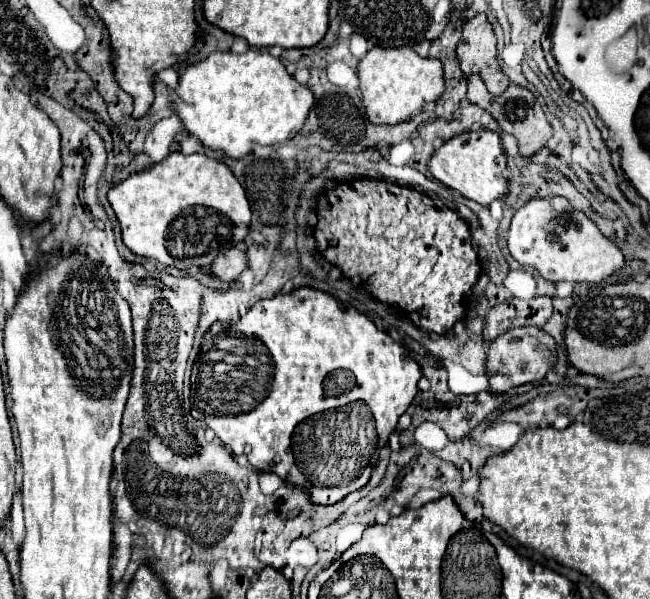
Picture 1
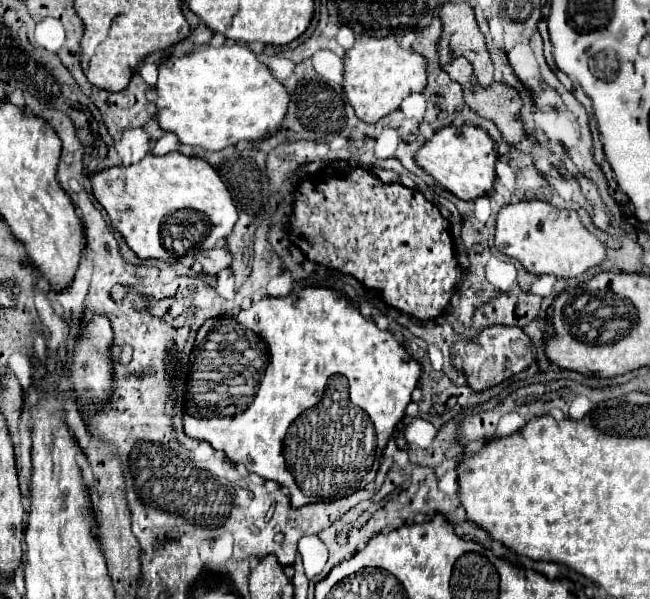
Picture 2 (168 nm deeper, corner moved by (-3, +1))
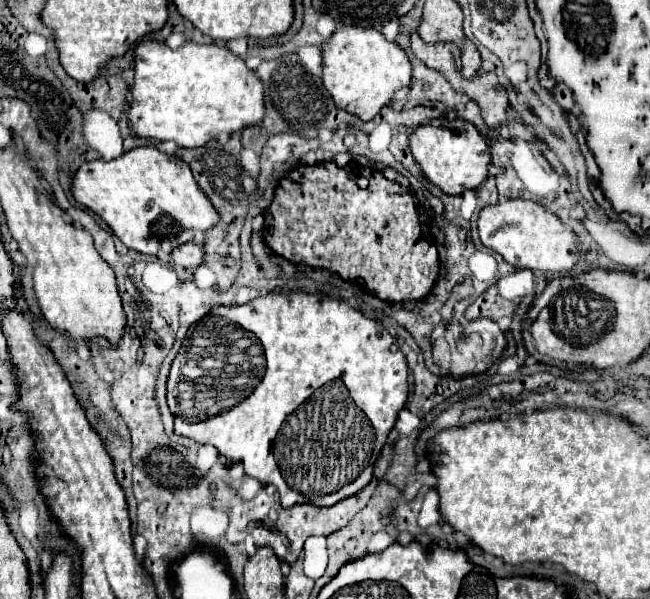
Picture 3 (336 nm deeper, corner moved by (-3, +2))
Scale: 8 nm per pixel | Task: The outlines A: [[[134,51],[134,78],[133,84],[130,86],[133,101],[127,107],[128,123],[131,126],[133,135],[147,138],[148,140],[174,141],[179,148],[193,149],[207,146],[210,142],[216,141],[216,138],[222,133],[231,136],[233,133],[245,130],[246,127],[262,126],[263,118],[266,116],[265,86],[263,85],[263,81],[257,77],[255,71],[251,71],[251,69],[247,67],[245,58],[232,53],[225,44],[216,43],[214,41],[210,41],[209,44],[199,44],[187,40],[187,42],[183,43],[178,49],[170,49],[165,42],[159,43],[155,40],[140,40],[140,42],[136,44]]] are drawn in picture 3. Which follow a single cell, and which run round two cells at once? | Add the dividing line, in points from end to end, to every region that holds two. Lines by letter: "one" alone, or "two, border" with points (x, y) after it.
A: one

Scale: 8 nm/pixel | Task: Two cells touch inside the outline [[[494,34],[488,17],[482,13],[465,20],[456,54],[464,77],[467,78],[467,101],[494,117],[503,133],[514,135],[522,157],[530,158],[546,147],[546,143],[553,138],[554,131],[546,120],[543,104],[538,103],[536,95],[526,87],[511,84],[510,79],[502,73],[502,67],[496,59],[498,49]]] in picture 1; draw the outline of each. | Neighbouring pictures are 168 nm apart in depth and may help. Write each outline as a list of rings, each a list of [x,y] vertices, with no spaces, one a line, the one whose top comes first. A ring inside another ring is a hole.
[[[482,13],[465,20],[460,43],[456,47],[457,60],[460,60],[464,77],[479,75],[488,91],[494,96],[502,95],[510,86],[510,79],[502,73],[496,55],[496,35]]]
[[[479,75],[469,76],[467,78],[467,87],[468,103],[477,105],[487,111],[499,123],[503,133],[514,135],[522,157],[530,158],[536,155],[553,138],[554,131],[546,120],[546,115],[544,115],[544,110],[542,109],[543,104],[538,103],[536,95],[532,91],[528,91],[526,87],[510,84],[505,93],[494,96],[488,91]]]

